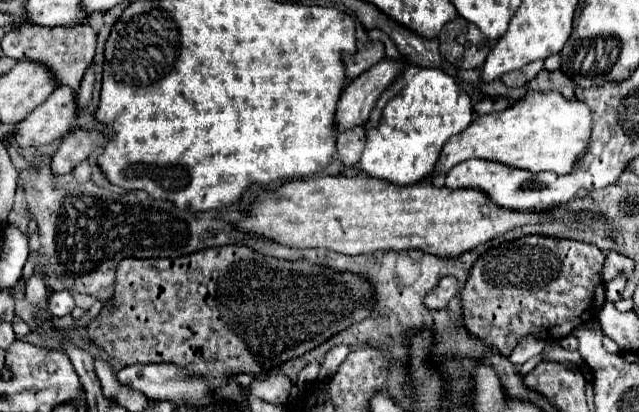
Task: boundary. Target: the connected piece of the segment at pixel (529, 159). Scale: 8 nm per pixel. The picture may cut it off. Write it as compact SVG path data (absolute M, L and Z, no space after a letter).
M534 91L500 113L476 117L466 131L450 137L450 141L446 141L442 147L438 165L434 165L432 175L448 173L454 165L472 157L534 173L552 171L564 175L570 173L576 159L584 155L590 141L590 131L592 113L584 103L576 99L568 101L558 91Z

